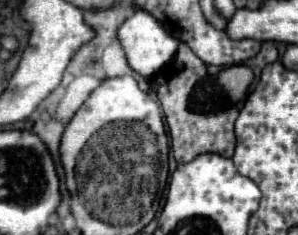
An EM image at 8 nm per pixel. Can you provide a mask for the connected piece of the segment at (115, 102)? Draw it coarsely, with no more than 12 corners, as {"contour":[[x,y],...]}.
{"contour":[[132,77],[102,81],[60,141],[66,175],[98,129],[144,121],[168,143],[156,92]]}

